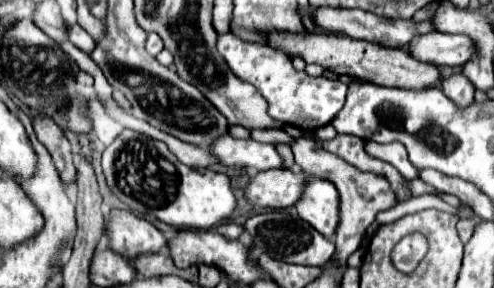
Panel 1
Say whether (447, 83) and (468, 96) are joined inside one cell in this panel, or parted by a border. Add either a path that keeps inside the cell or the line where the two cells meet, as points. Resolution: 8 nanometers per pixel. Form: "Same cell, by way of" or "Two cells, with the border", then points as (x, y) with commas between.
Same cell, by way of (467, 87)

